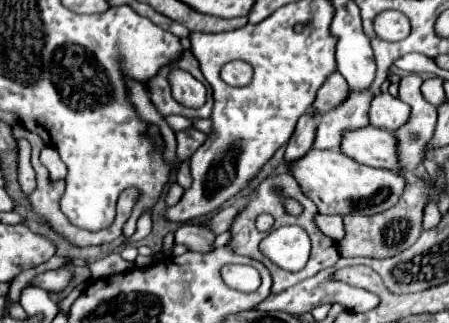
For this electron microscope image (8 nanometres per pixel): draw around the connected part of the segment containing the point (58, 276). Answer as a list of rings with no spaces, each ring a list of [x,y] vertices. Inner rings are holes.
[[[60,267],[60,269],[52,269],[52,271],[46,271],[46,273],[36,275],[30,285],[42,287],[42,289],[52,291],[52,293],[62,293],[70,285],[72,277],[74,277],[74,273],[70,269]]]

